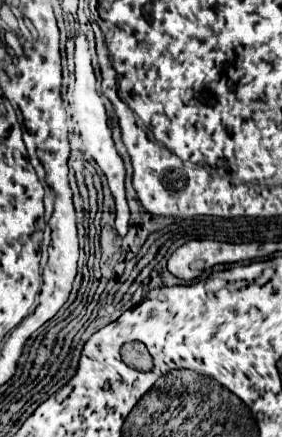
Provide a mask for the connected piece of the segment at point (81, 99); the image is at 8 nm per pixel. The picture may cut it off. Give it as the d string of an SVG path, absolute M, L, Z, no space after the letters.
M93 77L91 79L77 79L73 91L71 91L71 105L75 111L75 119L77 119L77 129L81 135L81 141L85 145L85 149L89 151L89 155L95 159L95 163L101 167L101 171L107 177L109 189L113 193L115 199L115 207L117 207L117 219L115 219L115 229L119 237L125 237L127 233L127 225L129 225L129 207L125 201L125 167L123 167L123 159L119 157L119 153L115 151L113 139L111 139L111 129L107 125L107 115L105 115L105 105L93 85Z

